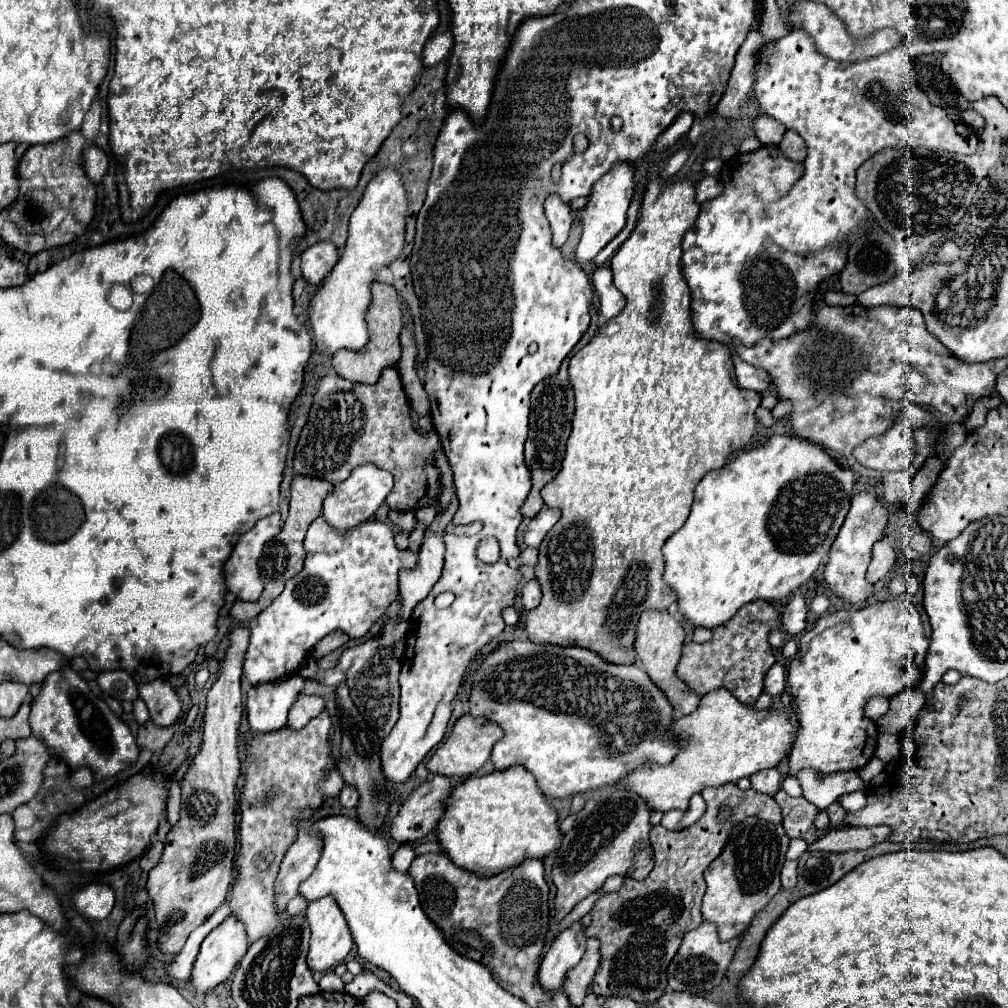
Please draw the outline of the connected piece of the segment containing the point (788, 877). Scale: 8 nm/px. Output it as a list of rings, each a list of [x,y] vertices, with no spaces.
[[[785,862],[783,870],[781,870],[781,888],[789,890],[797,884],[797,862]]]

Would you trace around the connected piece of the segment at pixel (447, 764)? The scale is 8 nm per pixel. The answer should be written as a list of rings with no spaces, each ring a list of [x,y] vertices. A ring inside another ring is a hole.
[[[465,714],[457,720],[457,724],[453,726],[447,742],[441,742],[439,748],[435,750],[435,754],[429,758],[427,768],[433,774],[443,774],[443,776],[465,776],[465,774],[475,774],[491,756],[491,748],[495,746],[495,742],[499,742],[503,738],[503,730],[499,724],[493,724],[491,720],[485,720],[481,716],[471,716]]]

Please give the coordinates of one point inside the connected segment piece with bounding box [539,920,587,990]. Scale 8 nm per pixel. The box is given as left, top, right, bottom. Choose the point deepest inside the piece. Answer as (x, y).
(567, 949)

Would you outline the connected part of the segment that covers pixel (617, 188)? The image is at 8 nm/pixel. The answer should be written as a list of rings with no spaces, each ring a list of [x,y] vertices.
[[[617,164],[613,168],[613,172],[605,174],[605,178],[595,184],[587,206],[581,210],[583,232],[581,232],[581,240],[577,244],[577,250],[575,250],[575,260],[579,264],[591,262],[607,246],[607,242],[611,242],[625,228],[627,208],[629,208],[629,202],[633,198],[633,188],[635,188],[633,166],[629,166],[629,164]]]

